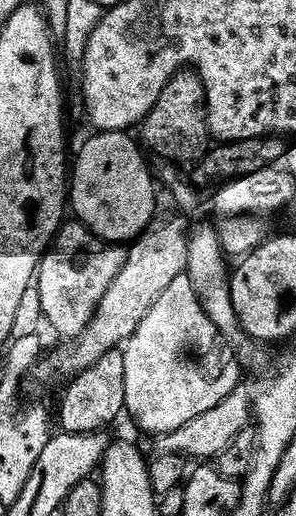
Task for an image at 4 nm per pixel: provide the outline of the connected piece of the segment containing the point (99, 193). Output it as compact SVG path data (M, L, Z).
M98 131L94 133L94 136L83 145L78 151L78 156L73 156L72 159L72 174L68 179L68 203L76 214L77 222L83 223L89 231L93 231L95 235L99 235L101 239L107 241L130 241L133 240L134 236L139 235L140 232L146 228L147 223L150 222L152 216L155 214L154 211L154 183L155 180L152 178L150 180L150 175L146 172L146 163L142 160L142 155L144 156L144 151L137 142L134 143L129 139L129 134L126 131Z

